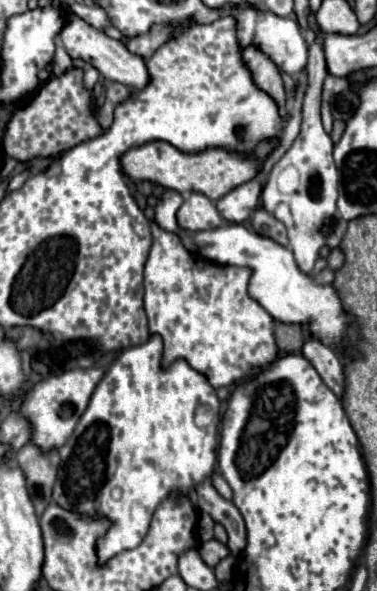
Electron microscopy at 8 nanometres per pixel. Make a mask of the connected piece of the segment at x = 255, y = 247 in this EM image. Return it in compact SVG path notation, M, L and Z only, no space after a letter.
M238 223L210 231L196 231L192 243L208 261L214 261L218 265L244 265L252 269L248 295L254 301L258 301L274 319L282 323L300 323L304 329L308 329L310 335L340 353L338 345L342 343L352 317L342 309L338 293L334 293L332 285L318 285L314 277L304 275L298 269L290 249L278 245L268 237L256 235L254 231L248 231L244 225Z

